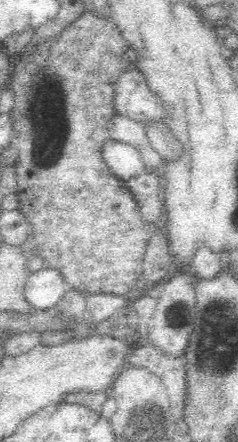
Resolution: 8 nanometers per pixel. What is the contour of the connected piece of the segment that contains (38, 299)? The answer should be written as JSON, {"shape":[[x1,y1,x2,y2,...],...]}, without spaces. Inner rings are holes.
{"shape":[[40,270,28,276,24,284,26,302,36,310,50,310,54,308,66,294,66,284,62,282,60,274,54,270]]}

